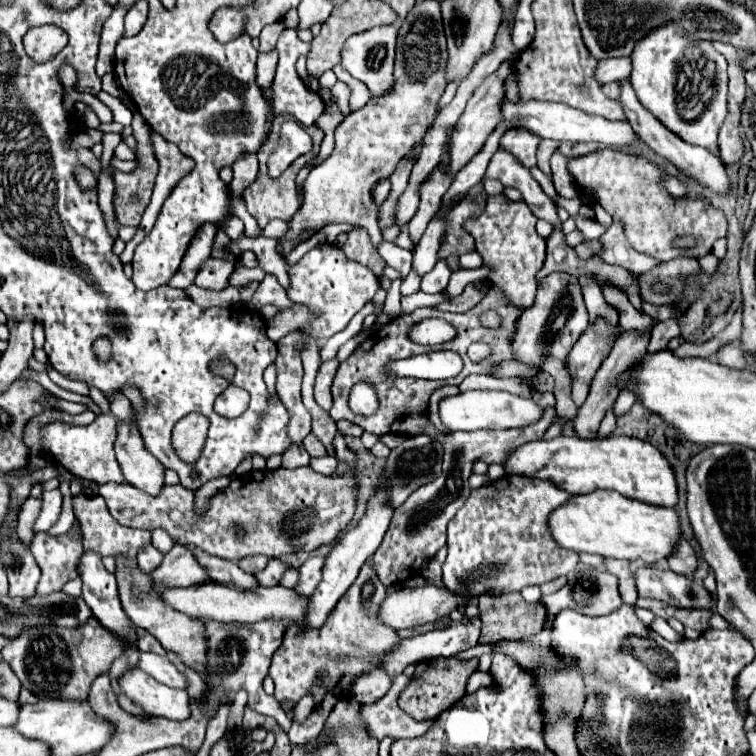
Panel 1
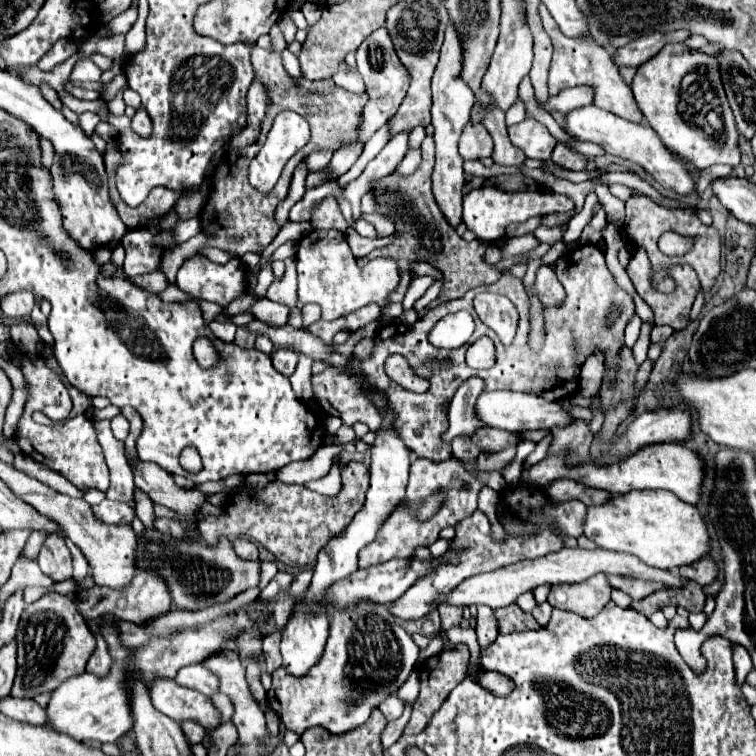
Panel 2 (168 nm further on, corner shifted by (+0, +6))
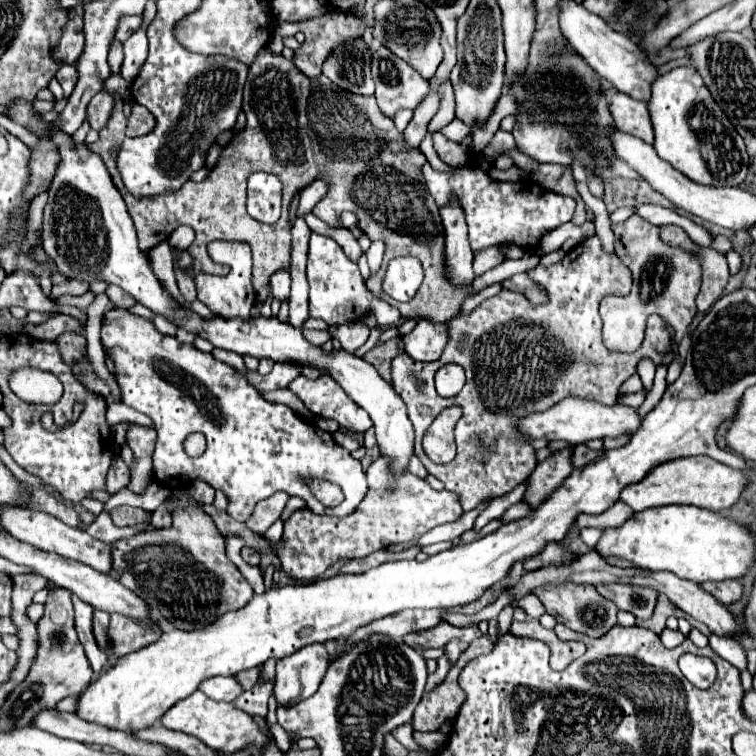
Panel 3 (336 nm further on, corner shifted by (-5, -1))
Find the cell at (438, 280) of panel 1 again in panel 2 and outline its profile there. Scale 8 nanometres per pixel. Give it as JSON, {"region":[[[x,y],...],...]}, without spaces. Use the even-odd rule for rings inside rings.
{"region":[[[428,275],[418,276],[412,280],[402,301],[404,311],[413,307],[414,303],[421,298],[429,286],[431,286],[431,282],[434,282],[434,278]]]}

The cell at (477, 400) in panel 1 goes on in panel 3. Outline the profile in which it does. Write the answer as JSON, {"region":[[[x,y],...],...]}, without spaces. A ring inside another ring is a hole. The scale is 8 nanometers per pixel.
{"region":[[[562,399],[560,403],[556,403],[554,407],[550,407],[544,413],[538,415],[528,415],[526,419],[518,421],[518,429],[526,435],[530,435],[532,439],[564,439],[572,445],[578,443],[588,443],[590,439],[604,439],[604,437],[620,437],[620,435],[634,435],[642,425],[642,417],[638,415],[638,411],[634,407],[616,403],[616,405],[602,405],[596,401],[588,401],[588,399]]]}

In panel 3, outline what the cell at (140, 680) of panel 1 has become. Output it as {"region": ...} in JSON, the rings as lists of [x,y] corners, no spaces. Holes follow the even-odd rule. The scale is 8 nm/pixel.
{"region":[[[196,691],[194,695],[178,701],[170,711],[166,711],[166,715],[162,717],[162,725],[172,731],[182,731],[186,735],[194,735],[210,749],[226,753],[226,755],[242,751],[250,745],[264,749],[270,743],[270,735],[254,721],[252,715],[244,713],[242,709],[234,707],[232,703],[214,701],[214,699],[206,697],[202,691]]]}

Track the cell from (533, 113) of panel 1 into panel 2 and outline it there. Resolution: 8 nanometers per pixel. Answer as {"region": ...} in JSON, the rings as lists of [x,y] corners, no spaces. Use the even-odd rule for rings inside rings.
{"region":[[[593,104],[583,106],[583,108],[575,108],[571,112],[565,114],[565,132],[573,138],[579,140],[589,140],[599,144],[605,152],[631,160],[635,164],[639,164],[641,168],[645,168],[649,174],[653,174],[653,178],[663,184],[663,188],[671,188],[677,194],[685,196],[689,192],[693,192],[695,188],[695,180],[687,174],[687,170],[671,156],[671,152],[663,146],[663,142],[659,140],[657,132],[653,132],[651,126],[645,126],[641,122],[629,122],[625,118],[615,116],[613,112],[601,110]]]}

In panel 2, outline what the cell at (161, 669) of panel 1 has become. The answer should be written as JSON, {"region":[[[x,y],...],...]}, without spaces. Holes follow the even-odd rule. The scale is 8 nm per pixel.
{"region":[[[195,664],[195,666],[185,666],[177,672],[175,682],[185,686],[185,688],[193,688],[205,696],[213,696],[219,690],[219,680],[217,676],[213,676],[207,668]]]}

